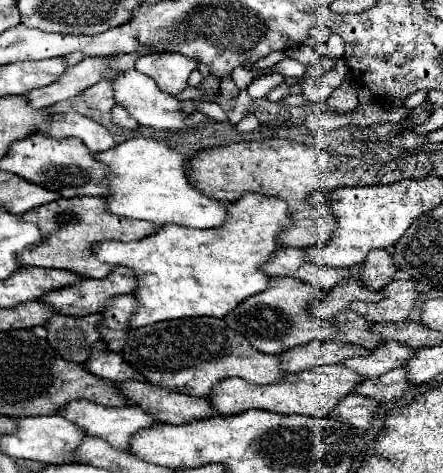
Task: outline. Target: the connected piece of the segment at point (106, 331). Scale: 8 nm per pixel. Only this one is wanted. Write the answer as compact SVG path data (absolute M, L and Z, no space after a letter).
M130 294L114 296L112 300L106 302L98 330L108 350L120 352L120 348L124 346L124 336L128 334L128 318L134 306L136 306L136 300Z

